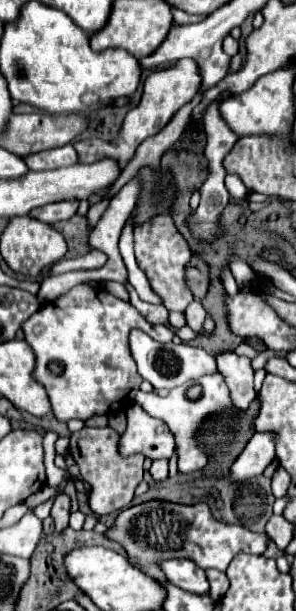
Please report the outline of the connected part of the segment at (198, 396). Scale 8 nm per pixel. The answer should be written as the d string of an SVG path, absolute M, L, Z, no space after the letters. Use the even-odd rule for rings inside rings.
M220 373L214 375L204 375L198 381L188 381L182 387L172 389L166 397L159 397L156 393L142 393L138 391L135 397L135 402L152 417L162 419L170 431L176 437L176 453L178 453L178 471L188 475L194 473L198 469L204 469L208 463L208 449L200 447L198 443L198 431L204 425L206 419L220 415L220 413L238 413L236 407L230 401L230 393L228 387L222 379Z

